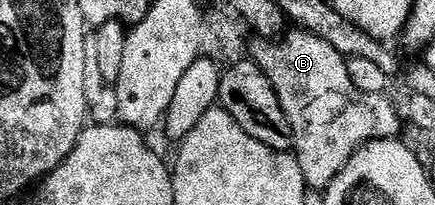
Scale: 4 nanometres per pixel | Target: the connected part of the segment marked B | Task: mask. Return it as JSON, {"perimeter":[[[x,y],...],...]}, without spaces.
{"perimeter":[[[302,29],[288,30],[278,41],[260,37],[255,41],[249,47],[250,58],[263,70],[265,77],[269,77],[281,101],[281,109],[285,109],[285,117],[289,117],[289,125],[293,125],[293,154],[308,188],[327,188],[337,173],[341,173],[341,169],[345,169],[350,159],[367,143],[378,139],[394,139],[400,134],[399,111],[390,103],[390,98],[387,95],[361,93],[361,89],[349,81],[347,60],[337,53],[337,49],[333,49],[333,45],[329,45],[329,41],[321,41],[321,37]]]}

